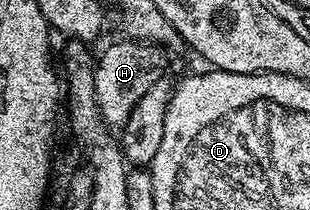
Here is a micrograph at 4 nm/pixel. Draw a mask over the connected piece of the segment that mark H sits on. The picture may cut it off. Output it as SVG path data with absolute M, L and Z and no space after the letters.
M119 39L119 44L110 44L97 57L94 66L96 82L96 106L102 115L102 122L110 130L121 130L128 122L128 114L136 107L136 102L156 82L167 75L166 56L157 44L142 44L139 40Z

